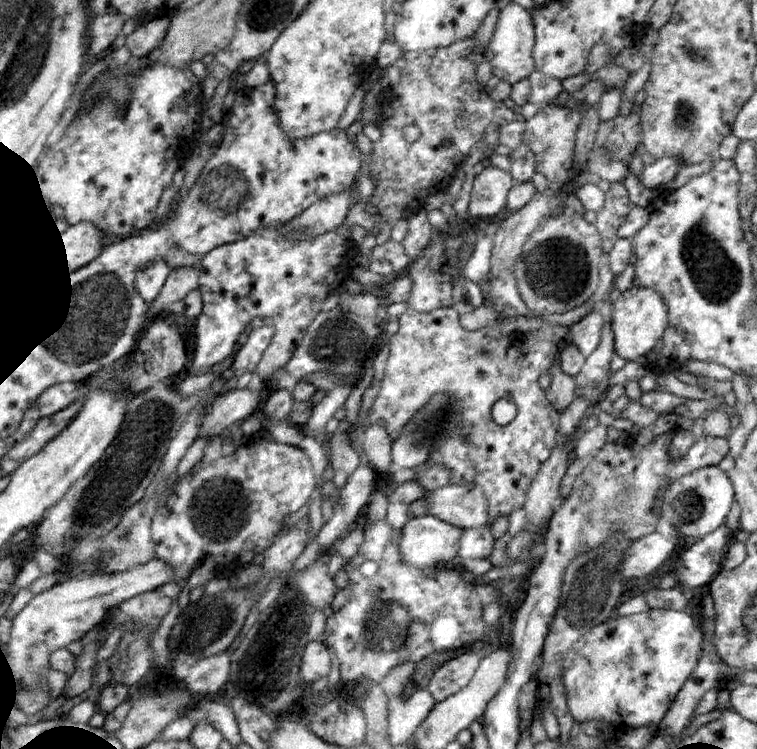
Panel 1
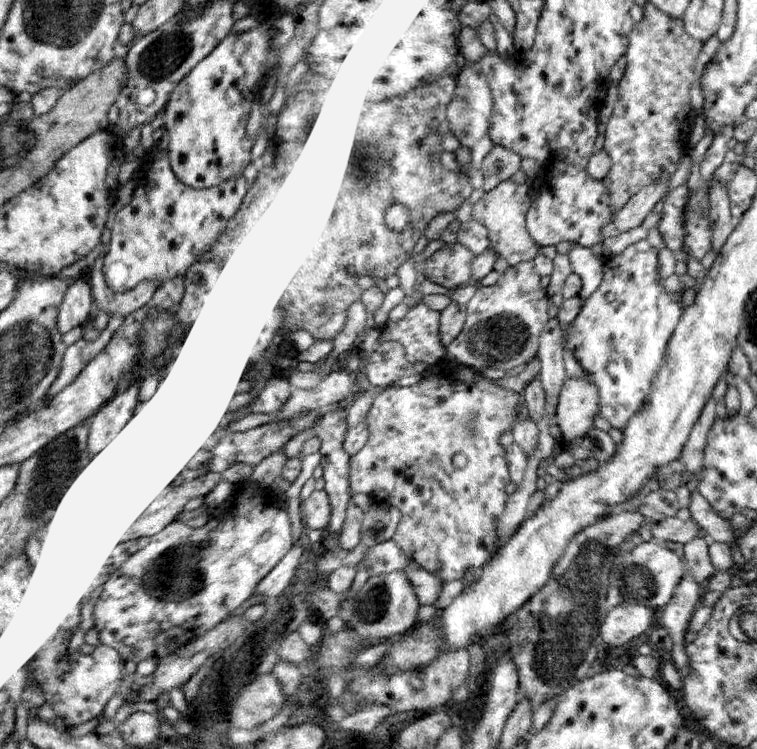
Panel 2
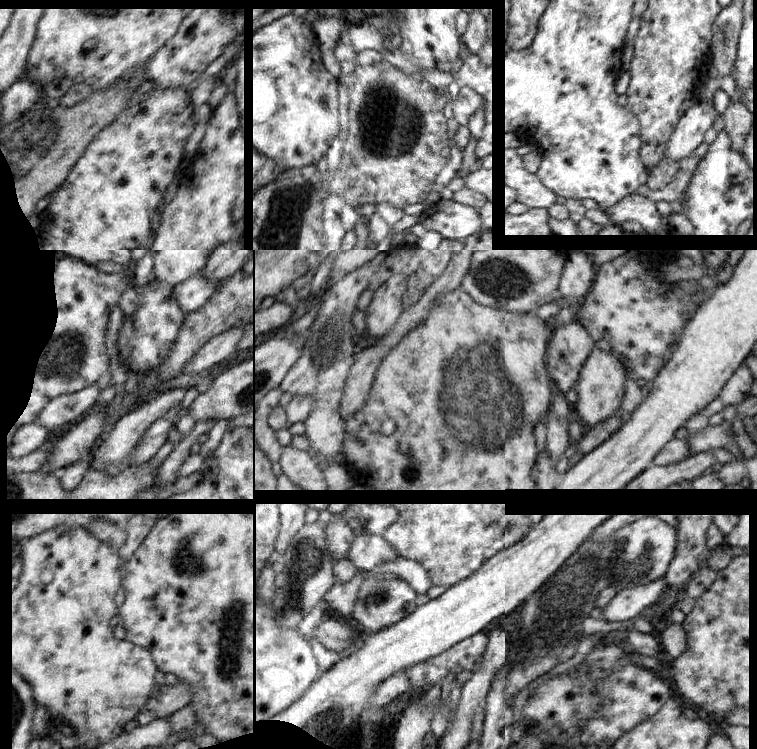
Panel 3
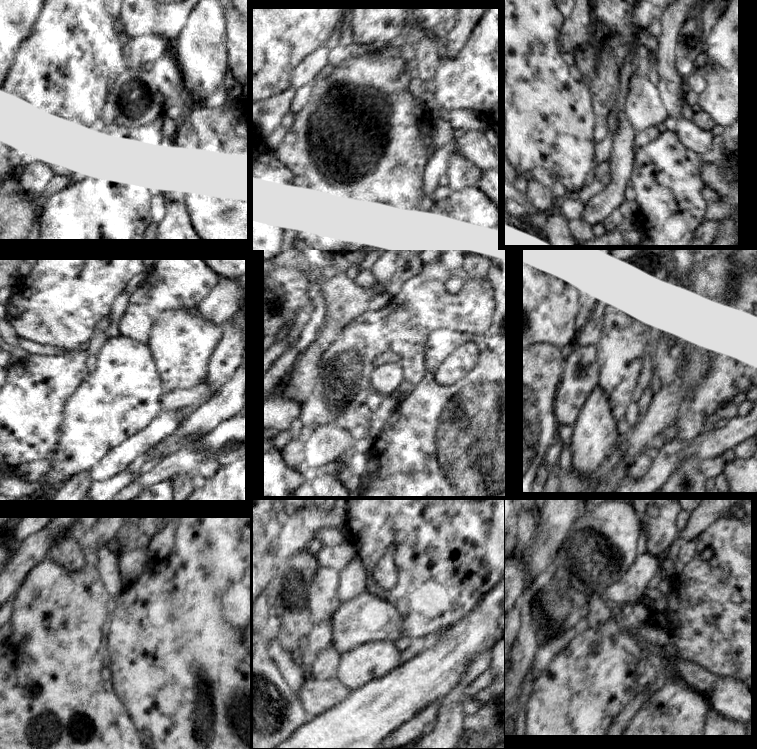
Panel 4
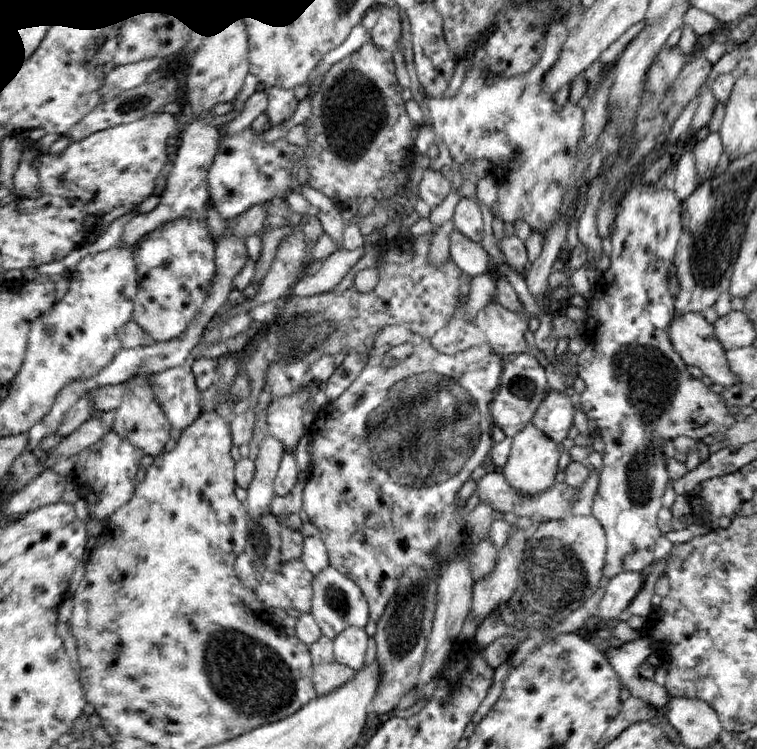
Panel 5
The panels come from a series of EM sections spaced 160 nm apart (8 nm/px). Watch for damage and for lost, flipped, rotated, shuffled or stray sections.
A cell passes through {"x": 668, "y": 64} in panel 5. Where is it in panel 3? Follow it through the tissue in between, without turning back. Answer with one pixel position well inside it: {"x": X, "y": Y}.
{"x": 697, "y": 121}

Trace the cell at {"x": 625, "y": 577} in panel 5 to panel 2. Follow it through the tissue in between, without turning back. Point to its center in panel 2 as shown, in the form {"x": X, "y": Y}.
{"x": 627, "y": 621}

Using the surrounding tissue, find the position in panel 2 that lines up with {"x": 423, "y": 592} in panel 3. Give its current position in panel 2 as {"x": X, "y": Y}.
{"x": 418, "y": 602}

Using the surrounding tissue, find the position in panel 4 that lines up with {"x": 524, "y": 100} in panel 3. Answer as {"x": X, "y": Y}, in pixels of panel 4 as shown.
{"x": 487, "y": 68}

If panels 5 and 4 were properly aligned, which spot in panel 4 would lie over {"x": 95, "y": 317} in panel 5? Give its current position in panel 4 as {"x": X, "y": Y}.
{"x": 118, "y": 390}

